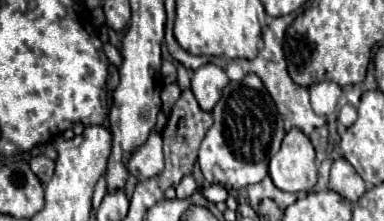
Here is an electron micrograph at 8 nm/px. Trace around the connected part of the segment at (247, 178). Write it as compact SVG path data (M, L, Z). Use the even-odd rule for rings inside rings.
M248 75L240 83L228 83L212 115L214 125L198 151L198 163L206 181L218 183L228 191L240 191L260 183L268 175L268 161L280 149L286 133L282 117L262 81L256 75Z

